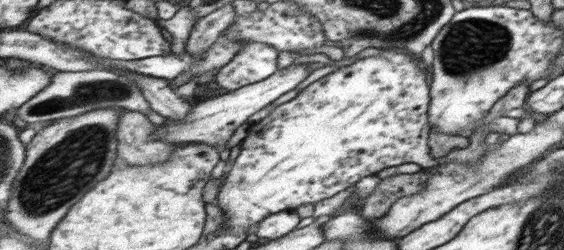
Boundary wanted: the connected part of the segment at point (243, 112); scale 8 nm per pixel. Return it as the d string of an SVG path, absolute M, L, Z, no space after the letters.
M310 63L291 64L281 70L277 70L275 74L270 75L263 81L228 91L225 95L205 98L191 108L185 119L167 120L166 123L156 126L155 132L153 132L153 139L165 141L165 143L171 143L171 145L205 144L224 150L239 125L246 123L253 113L261 111L263 107L271 104L275 99L279 99L287 91L295 89L312 72L308 64Z

